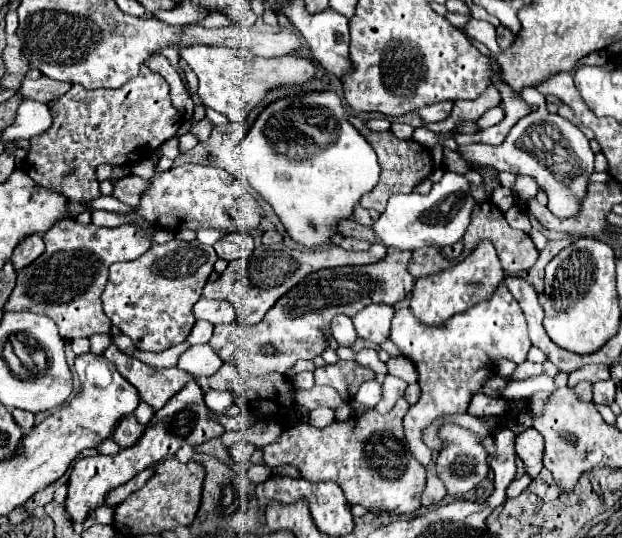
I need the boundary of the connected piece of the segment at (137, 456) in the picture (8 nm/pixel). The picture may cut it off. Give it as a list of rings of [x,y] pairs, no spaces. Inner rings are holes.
[[[192,380],[184,386],[184,390],[180,390],[180,394],[176,394],[176,398],[170,398],[166,402],[164,408],[156,410],[150,424],[146,426],[144,434],[140,436],[140,440],[134,446],[122,448],[118,454],[114,456],[86,456],[82,460],[78,460],[70,472],[70,482],[68,482],[68,500],[66,500],[66,512],[70,516],[72,522],[80,522],[84,520],[94,508],[102,506],[106,494],[128,482],[130,478],[134,478],[138,472],[150,468],[152,464],[160,462],[166,456],[176,454],[176,450],[184,444],[190,446],[198,446],[202,442],[206,442],[208,438],[220,436],[224,434],[224,428],[214,422],[210,416],[208,406],[204,404],[204,392],[200,390],[200,386]]]

